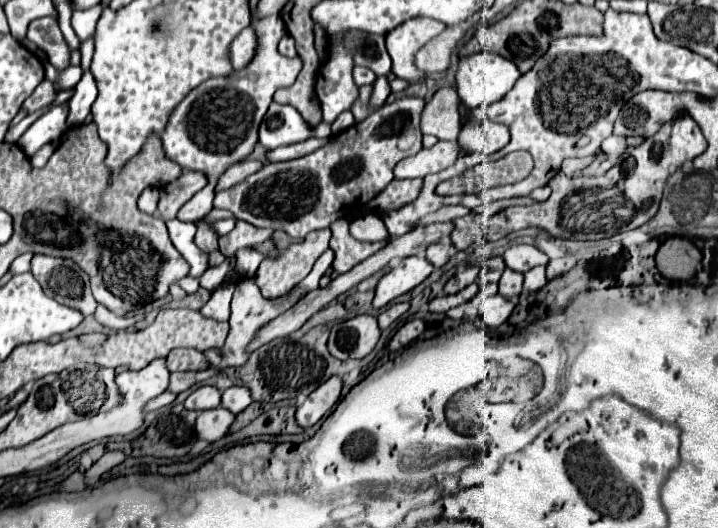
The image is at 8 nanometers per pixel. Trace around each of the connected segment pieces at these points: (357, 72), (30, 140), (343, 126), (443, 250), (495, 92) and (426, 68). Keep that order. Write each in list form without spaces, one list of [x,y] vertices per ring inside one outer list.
[[[355,66],[353,69],[353,78],[357,86],[372,85],[376,80],[376,74],[370,68]]]
[[[54,106],[44,116],[40,116],[18,140],[18,146],[24,150],[24,154],[30,158],[34,152],[44,146],[50,140],[58,140],[66,132],[66,118],[68,108],[66,106]]]
[[[345,111],[336,120],[334,124],[330,124],[333,134],[339,134],[355,124],[355,118],[351,111]]]
[[[434,242],[426,248],[424,256],[428,262],[432,262],[434,266],[444,266],[448,262],[448,248],[450,244],[448,242]]]
[[[482,50],[472,56],[462,56],[458,60],[458,68],[456,68],[454,78],[456,78],[456,92],[462,100],[462,104],[468,108],[478,108],[482,104],[492,104],[492,102],[498,102],[500,98],[504,98],[504,94],[520,78],[520,70],[514,66],[514,62],[510,62],[498,54]]]
[[[466,24],[448,26],[436,38],[426,42],[414,56],[414,66],[422,72],[444,72],[450,66],[450,56],[456,48],[456,42],[466,32]]]

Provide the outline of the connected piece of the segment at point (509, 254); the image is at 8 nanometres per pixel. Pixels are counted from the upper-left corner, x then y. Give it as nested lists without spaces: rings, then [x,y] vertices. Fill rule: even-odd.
[[[518,244],[518,246],[510,246],[506,252],[504,252],[504,262],[508,268],[516,270],[516,272],[526,272],[534,266],[546,266],[548,264],[548,256],[534,248],[534,246],[526,246],[526,244]]]

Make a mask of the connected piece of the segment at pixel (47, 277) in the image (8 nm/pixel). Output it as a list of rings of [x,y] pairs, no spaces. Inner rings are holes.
[[[36,254],[30,262],[30,272],[40,286],[48,290],[50,298],[56,298],[60,304],[70,306],[86,316],[94,314],[96,300],[90,292],[88,274],[72,260]]]

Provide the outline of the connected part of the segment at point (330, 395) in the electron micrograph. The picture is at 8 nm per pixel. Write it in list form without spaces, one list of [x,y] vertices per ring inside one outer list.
[[[334,376],[334,378],[328,378],[326,382],[322,382],[322,386],[318,386],[318,390],[314,390],[302,406],[298,406],[298,410],[296,410],[298,426],[308,428],[308,426],[316,424],[322,416],[326,416],[328,410],[340,400],[340,388],[342,388],[340,376]]]

